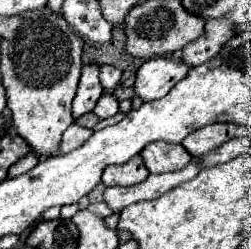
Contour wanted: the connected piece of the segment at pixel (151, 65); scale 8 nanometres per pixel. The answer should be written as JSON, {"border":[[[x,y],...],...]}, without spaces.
{"border":[[[150,58],[144,62],[138,72],[136,72],[136,82],[134,82],[134,92],[138,98],[144,102],[158,100],[170,92],[170,88],[182,80],[188,72],[188,66],[184,62],[174,62],[170,58]]]}

